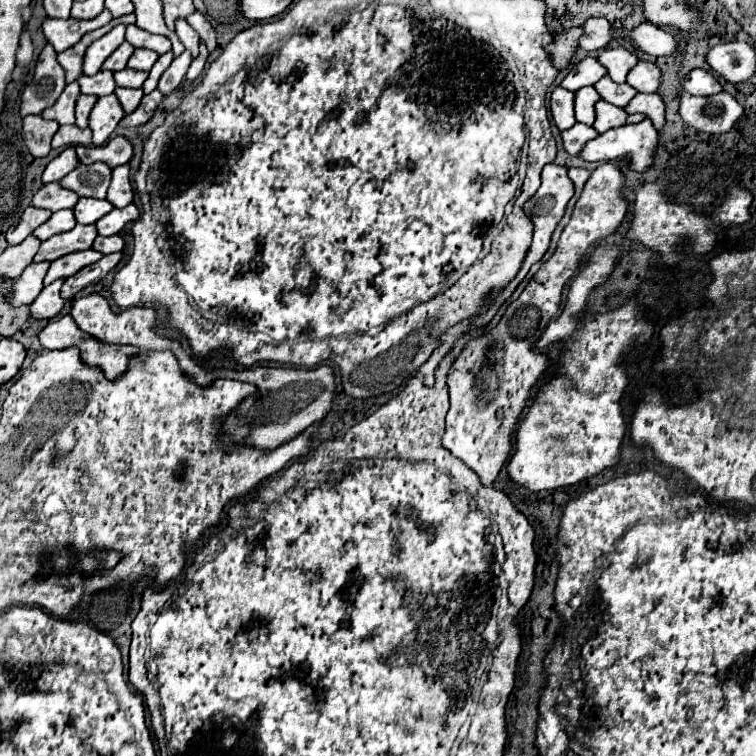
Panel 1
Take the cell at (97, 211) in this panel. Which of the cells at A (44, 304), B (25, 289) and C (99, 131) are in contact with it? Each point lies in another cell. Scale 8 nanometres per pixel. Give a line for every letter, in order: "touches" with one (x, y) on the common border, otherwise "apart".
A: apart
B: apart
C: apart

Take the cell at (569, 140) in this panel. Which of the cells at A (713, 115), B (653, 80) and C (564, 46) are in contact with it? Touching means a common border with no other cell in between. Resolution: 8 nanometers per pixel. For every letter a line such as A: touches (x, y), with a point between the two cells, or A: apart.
A: apart
B: apart
C: apart

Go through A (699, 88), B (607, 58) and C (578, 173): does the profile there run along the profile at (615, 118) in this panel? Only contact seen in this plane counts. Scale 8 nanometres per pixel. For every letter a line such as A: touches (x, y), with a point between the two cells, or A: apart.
A: apart
B: apart
C: apart

